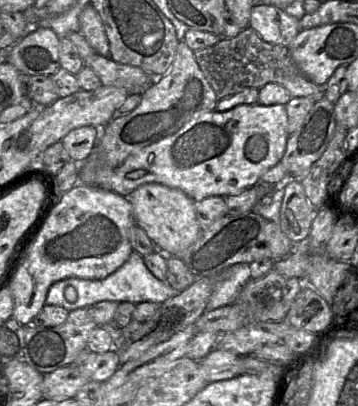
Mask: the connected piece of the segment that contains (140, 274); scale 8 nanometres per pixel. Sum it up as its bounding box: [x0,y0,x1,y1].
[45,251,178,312]

